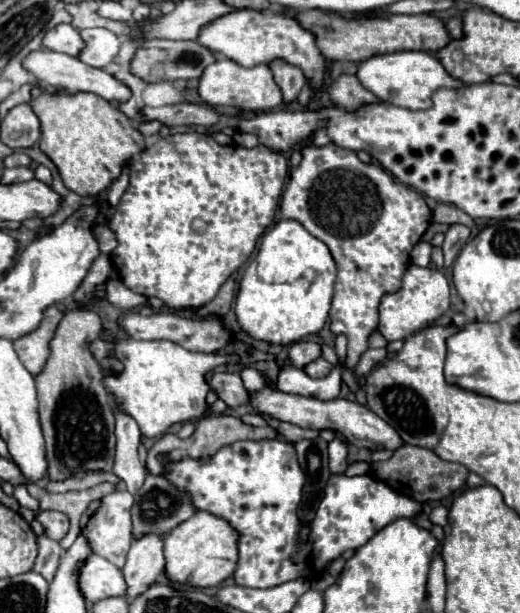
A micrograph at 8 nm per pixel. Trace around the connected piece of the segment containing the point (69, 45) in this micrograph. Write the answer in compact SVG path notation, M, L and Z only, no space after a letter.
M58 24L56 28L48 30L42 38L42 48L64 52L70 56L78 56L78 52L84 48L84 40L80 38L80 32L70 24Z

